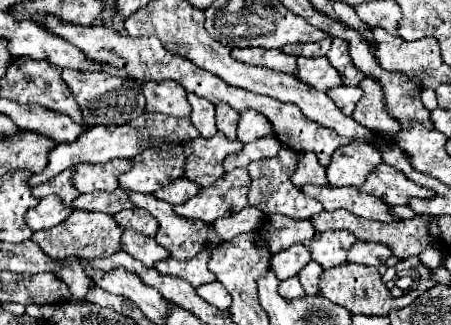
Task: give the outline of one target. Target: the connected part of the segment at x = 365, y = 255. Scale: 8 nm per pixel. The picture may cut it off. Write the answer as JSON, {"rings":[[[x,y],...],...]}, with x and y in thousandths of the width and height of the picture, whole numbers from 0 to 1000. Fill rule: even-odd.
{"rings":[[[787,742],[783,766],[774,772],[774,803],[778,809],[809,809],[809,815],[827,815],[840,822],[849,815],[863,791],[867,791],[867,766],[863,754],[849,748],[823,748],[823,742]]]}

